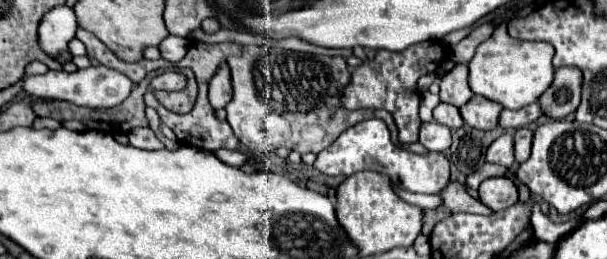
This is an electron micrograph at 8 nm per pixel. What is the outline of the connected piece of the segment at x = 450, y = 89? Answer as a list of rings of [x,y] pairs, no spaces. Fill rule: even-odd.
[[[457,64],[449,74],[441,78],[441,92],[443,102],[449,102],[453,106],[463,106],[471,96],[471,88],[467,84],[467,64]]]

